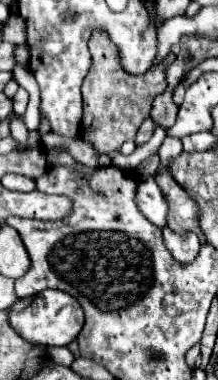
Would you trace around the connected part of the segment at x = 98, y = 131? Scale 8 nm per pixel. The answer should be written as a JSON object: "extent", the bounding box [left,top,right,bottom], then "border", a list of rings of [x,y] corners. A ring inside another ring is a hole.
{"extent":[81,33,175,153],"border":[[[93,33],[89,39],[89,51],[93,57],[93,65],[87,73],[85,87],[83,87],[83,125],[81,125],[81,135],[93,143],[93,147],[99,153],[113,153],[119,151],[119,147],[135,139],[141,123],[149,117],[153,97],[163,93],[167,87],[165,81],[165,67],[175,59],[175,55],[169,55],[159,67],[149,69],[143,75],[129,75],[123,71],[119,65],[117,49],[115,45],[103,35],[103,33]]]}

